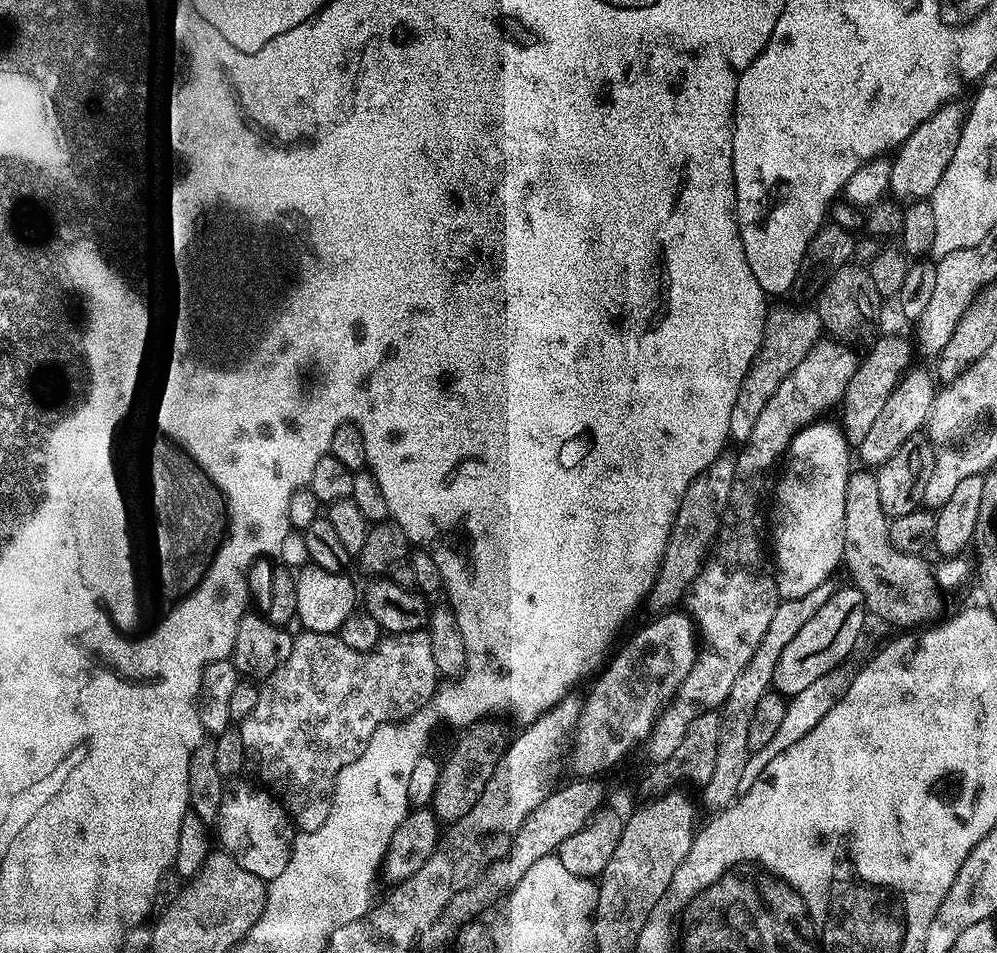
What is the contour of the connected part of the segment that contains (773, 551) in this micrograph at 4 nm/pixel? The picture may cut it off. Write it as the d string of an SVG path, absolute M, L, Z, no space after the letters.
M825 418L817 419L811 424L805 425L799 429L788 444L786 451L786 459L784 464L784 473L780 476L780 481L776 484L776 501L772 504L772 520L770 516L770 556L776 559L776 572L774 568L774 579L776 582L776 595L780 600L789 600L790 598L802 598L802 594L806 594L809 590L814 590L814 586L820 586L822 582L832 580L834 574L832 571L836 567L840 568L844 559L844 524L843 518L846 514L846 486L850 475L850 467L848 468L848 452L850 445L844 429L839 423L831 424Z

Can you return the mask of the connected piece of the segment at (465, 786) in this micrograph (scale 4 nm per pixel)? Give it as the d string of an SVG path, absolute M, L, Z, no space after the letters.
M481 718L467 725L457 735L461 736L457 738L448 761L445 759L441 763L438 786L430 806L442 822L455 822L462 818L462 814L470 814L470 806L478 802L482 790L486 790L486 782L490 782L490 774L494 774L502 754L508 749L510 732L508 736L507 726L500 720L490 719L494 718Z

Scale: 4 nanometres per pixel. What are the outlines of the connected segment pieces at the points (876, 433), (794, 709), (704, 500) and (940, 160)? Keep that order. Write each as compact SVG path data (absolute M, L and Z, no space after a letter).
M915 370L902 377L899 385L887 399L884 409L873 421L866 438L856 448L856 454L863 463L861 464L863 467L879 468L894 456L908 438L917 435L925 427L935 400L936 384L929 371L928 373L924 370L914 372Z
M854 658L844 660L834 670L830 670L827 674L822 674L813 684L806 686L801 693L789 697L785 718L782 718L781 725L778 726L777 733L770 740L769 745L764 746L762 750L758 750L749 755L746 762L745 771L741 775L741 781L738 782L738 795L743 796L754 782L758 780L758 775L765 770L767 763L772 762L775 756L782 754L787 747L792 746L799 739L804 738L821 721L822 718L829 713L830 709L836 704L836 701L847 695L850 682L857 676L860 664Z
M728 454L721 455L715 460L686 490L682 502L678 506L678 514L670 526L670 534L666 542L666 550L660 559L660 565L656 571L652 585L646 595L646 606L652 614L663 614L675 609L676 604L687 597L692 584L696 581L696 575L708 559L719 534L724 508L727 499L730 498L731 484L735 480L736 461Z
M956 104L947 105L937 111L931 119L922 122L906 142L895 149L891 157L892 169L888 183L891 195L897 201L927 201L932 192L942 182L942 174L946 174L946 166L950 166L950 158L954 158L954 150L958 150L958 138L966 119L965 109Z

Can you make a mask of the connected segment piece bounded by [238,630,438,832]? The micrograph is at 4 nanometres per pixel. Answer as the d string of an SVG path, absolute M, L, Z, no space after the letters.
M424 630L407 632L397 636L389 635L381 641L379 648L373 648L370 652L359 652L346 646L346 642L342 642L339 635L336 634L324 635L317 632L301 631L299 635L294 639L290 656L274 671L272 676L263 681L262 687L259 689L258 706L248 718L239 722L238 731L242 738L242 746L246 746L247 767L256 771L257 777L255 776L255 779L283 804L284 809L292 817L293 825L300 832L313 832L318 830L318 826L322 826L322 822L326 822L326 814L330 814L332 791L342 766L350 766L350 762L354 762L354 758L358 758L362 754L362 750L366 750L370 738L375 736L376 731L384 727L385 724L407 720L409 716L415 715L421 708L432 703L432 698L438 687L438 673L434 666L434 653L430 646L430 638L427 631Z

